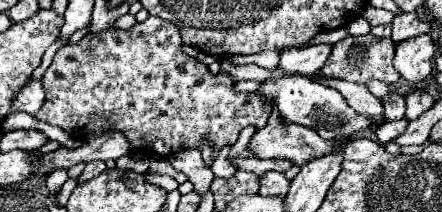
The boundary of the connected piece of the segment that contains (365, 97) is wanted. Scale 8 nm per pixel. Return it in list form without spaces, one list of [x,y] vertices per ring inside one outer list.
[[[313,76],[313,80],[339,90],[355,112],[359,112],[361,116],[367,116],[371,120],[371,128],[369,128],[371,132],[375,132],[383,124],[383,104],[377,96],[373,96],[367,90],[367,86],[361,86],[355,82],[343,82],[343,80],[319,80],[317,76]]]

